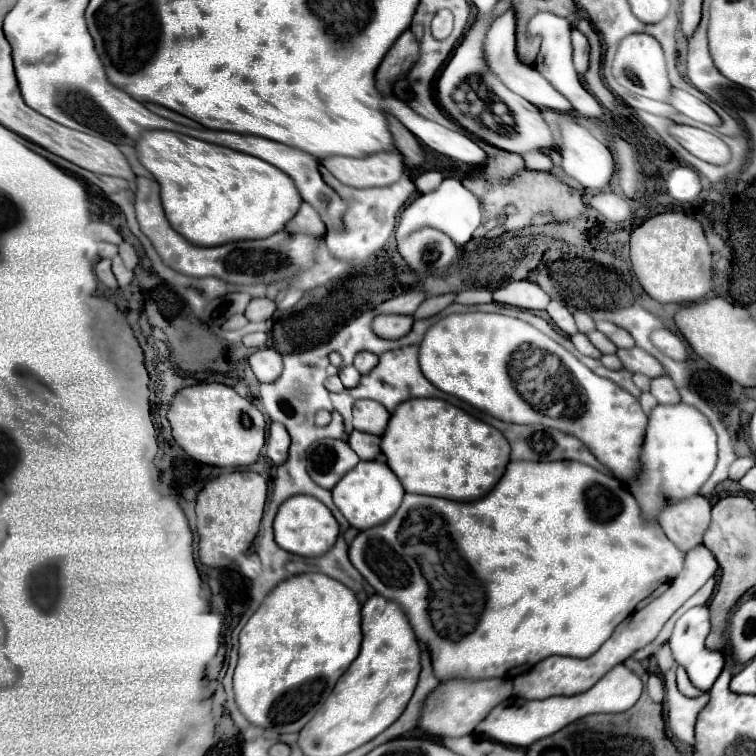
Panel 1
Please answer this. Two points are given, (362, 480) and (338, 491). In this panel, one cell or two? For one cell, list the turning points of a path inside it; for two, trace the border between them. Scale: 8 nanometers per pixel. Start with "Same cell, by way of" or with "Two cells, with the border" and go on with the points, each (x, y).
Same cell, by way of (349, 478)

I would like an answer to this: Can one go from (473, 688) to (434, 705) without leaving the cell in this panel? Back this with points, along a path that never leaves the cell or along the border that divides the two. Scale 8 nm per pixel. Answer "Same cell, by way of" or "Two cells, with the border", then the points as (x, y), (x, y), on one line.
Same cell, by way of (453, 694)

